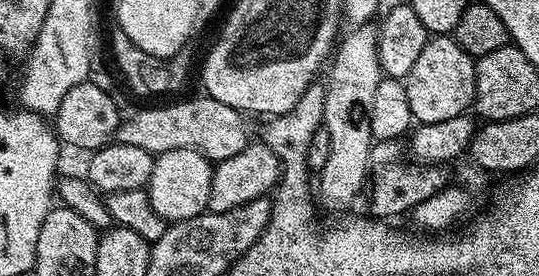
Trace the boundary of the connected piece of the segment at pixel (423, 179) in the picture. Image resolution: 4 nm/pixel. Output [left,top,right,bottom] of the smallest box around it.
[369,140,448,219]

